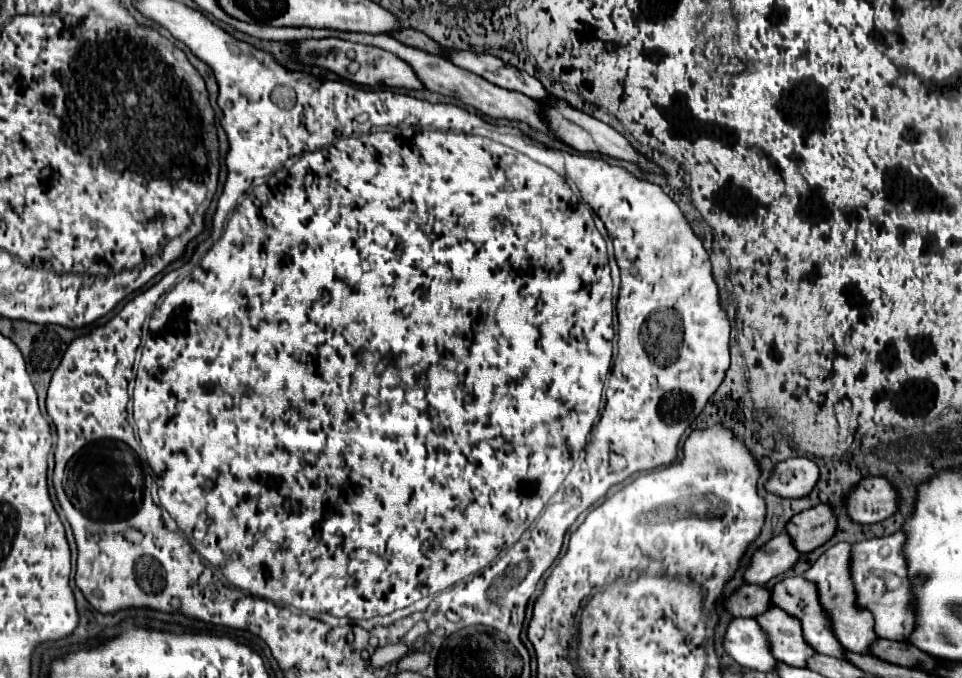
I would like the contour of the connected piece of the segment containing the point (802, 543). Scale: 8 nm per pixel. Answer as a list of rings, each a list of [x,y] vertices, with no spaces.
[[[818,504],[810,510],[796,514],[794,520],[788,524],[788,530],[794,538],[796,548],[808,554],[824,546],[836,534],[838,520],[830,504]]]

